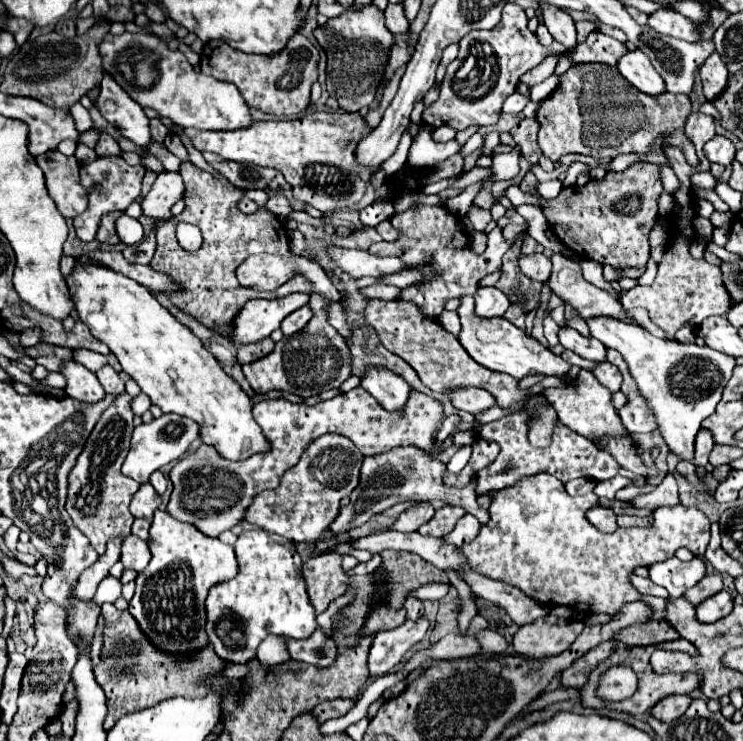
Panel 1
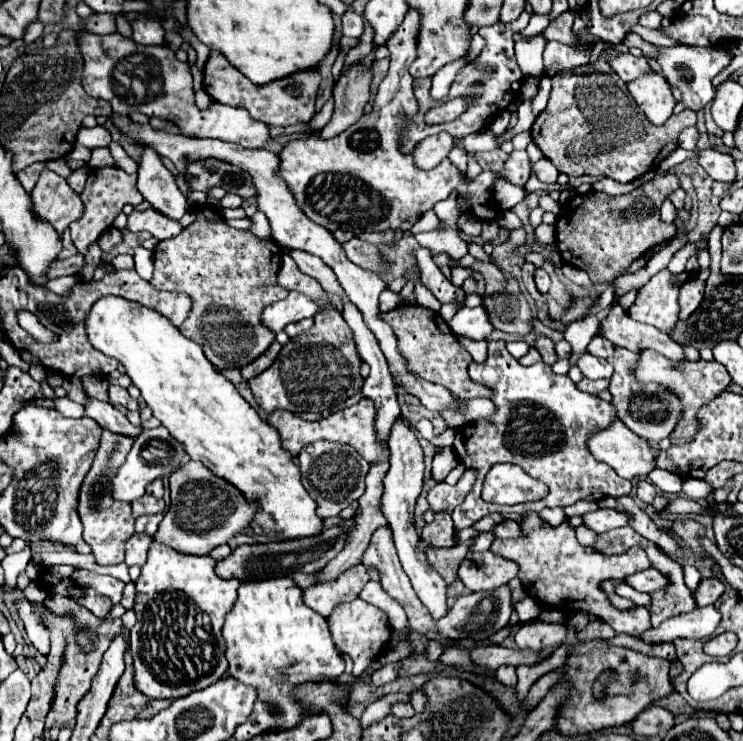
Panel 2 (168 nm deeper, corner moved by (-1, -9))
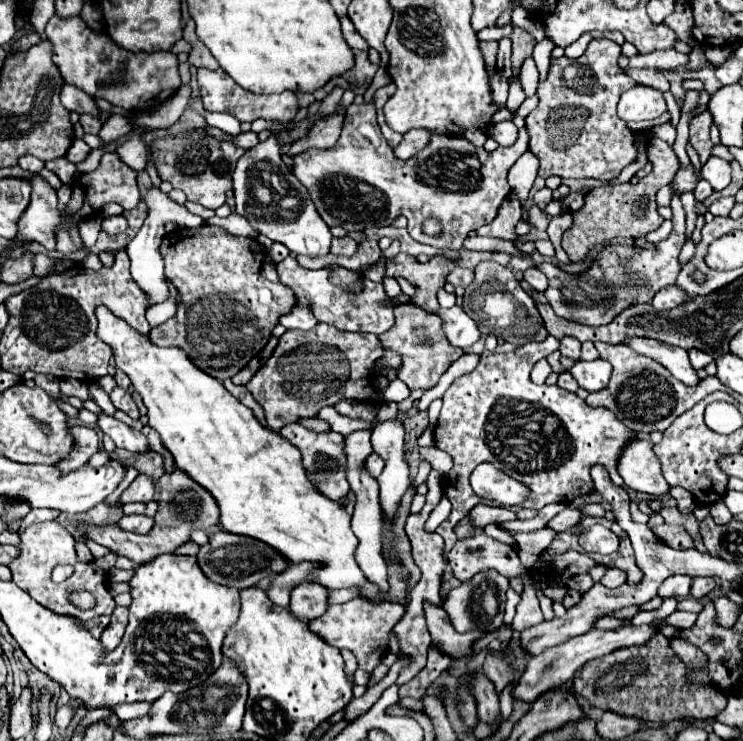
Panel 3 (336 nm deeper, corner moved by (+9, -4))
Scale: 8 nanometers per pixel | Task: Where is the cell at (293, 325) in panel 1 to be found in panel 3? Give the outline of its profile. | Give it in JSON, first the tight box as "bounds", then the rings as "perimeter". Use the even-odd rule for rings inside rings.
{"bounds":[280,307,316,329],"perimeter":[[[294,307],[288,315],[282,315],[280,317],[280,323],[286,327],[286,329],[312,329],[316,325],[316,319],[312,319],[312,313],[308,313],[308,309],[300,309],[300,307]]]}

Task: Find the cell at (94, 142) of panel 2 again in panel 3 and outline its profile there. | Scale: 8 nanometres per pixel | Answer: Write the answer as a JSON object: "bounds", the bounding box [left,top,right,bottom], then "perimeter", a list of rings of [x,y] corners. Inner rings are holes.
{"bounds":[80,115,102,135],"perimeter":[[[80,115],[80,123],[84,127],[86,133],[92,133],[92,135],[98,135],[100,129],[102,129],[102,121],[98,117],[88,117],[88,115]]]}

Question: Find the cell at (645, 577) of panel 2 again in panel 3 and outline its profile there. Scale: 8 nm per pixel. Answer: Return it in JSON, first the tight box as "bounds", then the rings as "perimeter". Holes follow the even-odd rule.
{"bounds":[602,569,626,589],"perimeter":[[[608,569],[606,575],[602,577],[602,583],[604,583],[606,587],[610,587],[610,589],[620,587],[620,585],[626,583],[626,573],[620,571],[620,569]]]}

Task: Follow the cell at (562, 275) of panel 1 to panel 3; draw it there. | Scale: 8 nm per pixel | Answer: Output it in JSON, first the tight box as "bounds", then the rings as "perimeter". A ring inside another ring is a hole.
{"bounds":[626,337,700,385],"perimeter":[[[628,337],[626,345],[634,351],[638,351],[640,355],[646,355],[646,357],[662,363],[676,379],[680,379],[686,385],[696,385],[696,381],[700,381],[696,377],[694,367],[688,361],[686,349],[670,347],[670,345],[664,345],[662,341],[650,339],[650,337]]]}

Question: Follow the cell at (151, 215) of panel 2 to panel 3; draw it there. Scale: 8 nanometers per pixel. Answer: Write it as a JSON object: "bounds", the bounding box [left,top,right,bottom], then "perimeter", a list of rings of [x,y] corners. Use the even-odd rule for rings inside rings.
{"bounds":[102,215,128,235],"perimeter":[[[122,215],[106,217],[106,219],[102,221],[102,229],[104,229],[106,233],[110,233],[110,235],[124,233],[124,231],[126,231],[126,227],[128,227],[128,221],[126,221],[126,217],[122,217]]]}

